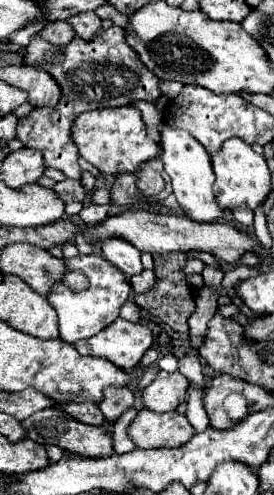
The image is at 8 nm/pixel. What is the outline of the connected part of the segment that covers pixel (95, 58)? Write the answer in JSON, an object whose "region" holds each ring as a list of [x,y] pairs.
{"region":[[[119,26],[99,30],[91,40],[75,36],[73,42],[63,48],[33,38],[27,46],[25,64],[43,68],[45,72],[55,76],[61,86],[61,100],[53,108],[37,108],[29,116],[21,118],[17,126],[17,138],[27,148],[41,150],[45,166],[65,172],[67,178],[81,178],[81,168],[77,164],[79,154],[75,142],[71,140],[71,128],[79,114],[95,108],[125,106],[133,100],[153,102],[161,96],[161,80],[139,60],[139,54],[129,48],[129,44],[125,42],[125,30]]]}

